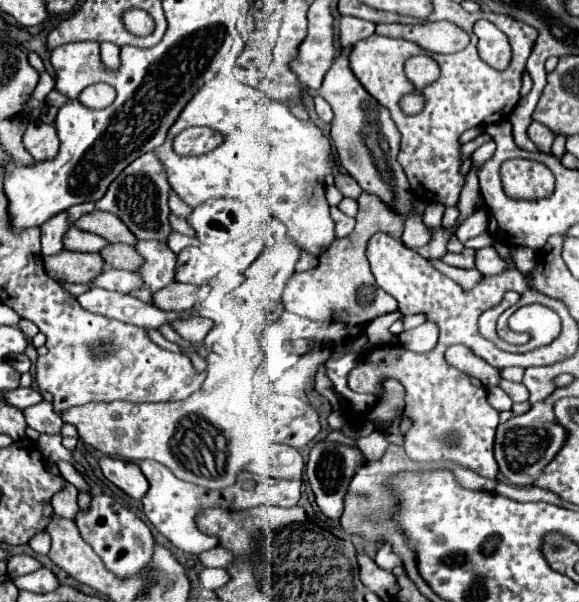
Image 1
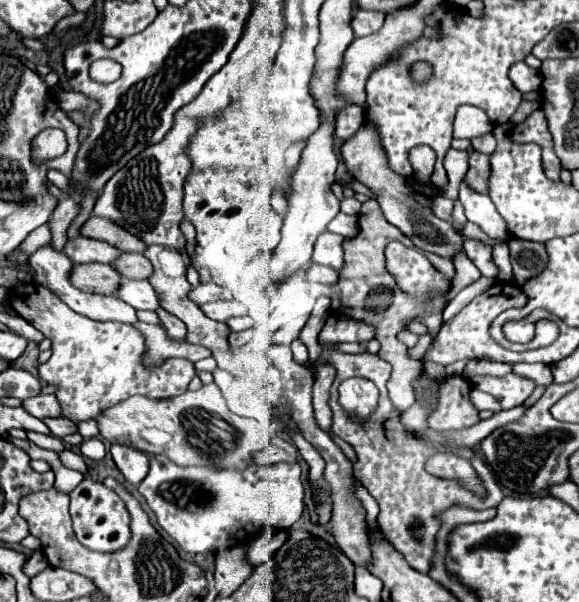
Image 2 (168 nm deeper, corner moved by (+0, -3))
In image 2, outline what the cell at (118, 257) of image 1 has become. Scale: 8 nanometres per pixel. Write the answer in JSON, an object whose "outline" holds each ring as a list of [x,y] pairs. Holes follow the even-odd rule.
{"outline":[[[121,253],[113,267],[125,279],[149,279],[153,275],[151,261],[141,253]]]}

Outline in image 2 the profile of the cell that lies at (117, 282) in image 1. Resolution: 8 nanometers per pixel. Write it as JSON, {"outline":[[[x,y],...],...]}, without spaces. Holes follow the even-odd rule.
{"outline":[[[123,281],[119,289],[119,299],[131,303],[135,309],[157,311],[161,307],[159,293],[151,287],[149,281]]]}

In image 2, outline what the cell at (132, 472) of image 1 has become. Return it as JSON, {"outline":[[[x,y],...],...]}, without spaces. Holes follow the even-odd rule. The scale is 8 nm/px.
{"outline":[[[117,443],[111,447],[111,455],[113,455],[113,461],[117,463],[117,467],[121,469],[121,473],[125,475],[125,479],[131,481],[133,485],[139,485],[143,475],[147,475],[147,471],[149,471],[147,453],[137,451],[135,447]]]}

